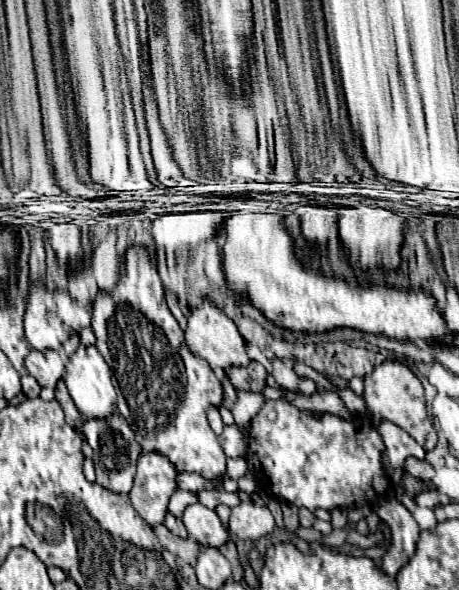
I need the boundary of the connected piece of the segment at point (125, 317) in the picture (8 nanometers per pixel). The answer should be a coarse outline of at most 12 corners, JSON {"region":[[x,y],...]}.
{"region":[[147,247],[93,301],[143,451],[221,477],[223,389]]}

